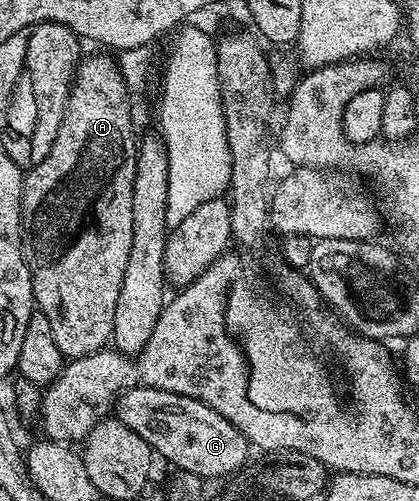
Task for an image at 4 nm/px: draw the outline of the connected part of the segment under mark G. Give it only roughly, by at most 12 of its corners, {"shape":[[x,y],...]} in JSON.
{"shape":[[154,387],[118,399],[116,418],[155,456],[203,481],[252,454],[204,401]]}

